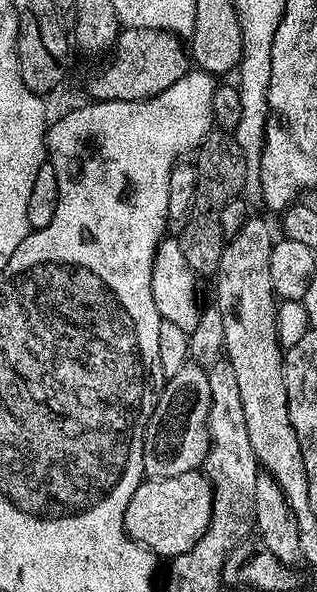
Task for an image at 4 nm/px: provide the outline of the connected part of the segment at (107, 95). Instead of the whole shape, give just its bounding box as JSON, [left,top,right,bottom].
[89,26,192,102]

